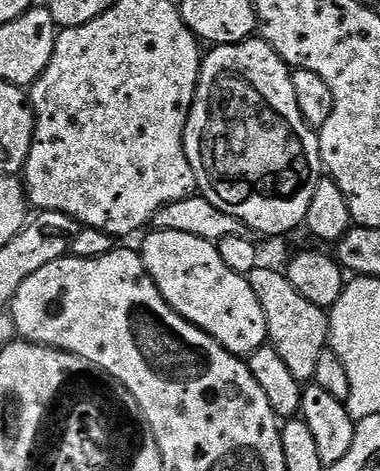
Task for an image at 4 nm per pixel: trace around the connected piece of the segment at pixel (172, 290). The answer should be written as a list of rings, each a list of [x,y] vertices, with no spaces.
[[[151,230],[149,234],[142,247],[140,246],[146,274],[152,277],[156,289],[160,289],[164,301],[168,301],[168,305],[177,315],[184,317],[201,331],[207,331],[221,347],[239,357],[248,357],[253,351],[264,346],[268,339],[266,318],[250,280],[224,265],[224,257],[220,257],[217,246],[211,240],[175,231]]]

